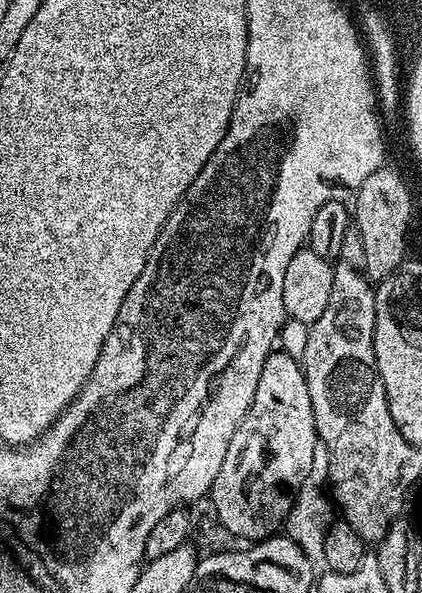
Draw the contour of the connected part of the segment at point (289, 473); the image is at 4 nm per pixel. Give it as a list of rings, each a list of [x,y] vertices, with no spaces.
[[[282,350],[273,351],[262,366],[262,374],[258,374],[258,390],[254,390],[254,402],[250,402],[247,416],[238,430],[234,430],[226,458],[222,458],[222,470],[218,470],[218,478],[212,483],[210,501],[218,508],[216,515],[229,537],[241,536],[244,539],[241,541],[255,542],[266,540],[281,531],[292,503],[296,500],[296,493],[303,489],[310,474],[317,442],[314,410],[301,361],[286,355]]]

